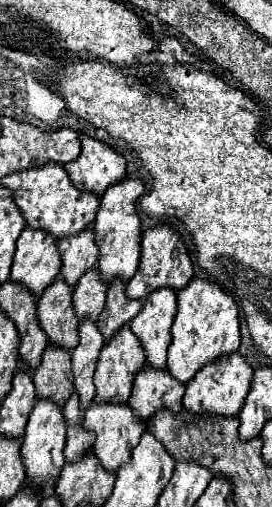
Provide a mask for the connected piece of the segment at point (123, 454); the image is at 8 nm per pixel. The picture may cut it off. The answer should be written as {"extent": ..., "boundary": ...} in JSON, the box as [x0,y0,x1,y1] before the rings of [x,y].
{"extent":[83,404,145,472],"boundary":[[[91,404],[89,410],[85,410],[83,414],[83,428],[95,432],[97,438],[93,444],[93,454],[107,472],[117,472],[119,466],[129,462],[131,450],[139,444],[139,438],[145,432],[145,424],[137,422],[133,410],[127,404],[103,404],[103,406]]]}

